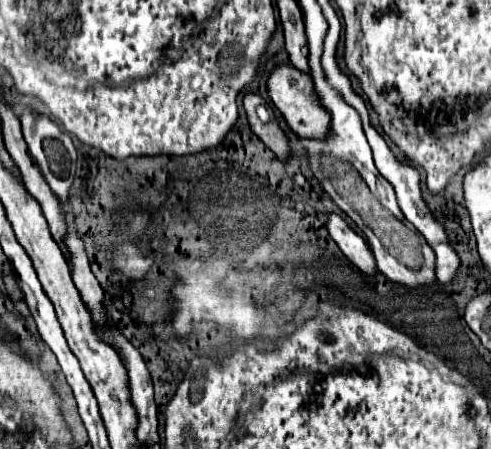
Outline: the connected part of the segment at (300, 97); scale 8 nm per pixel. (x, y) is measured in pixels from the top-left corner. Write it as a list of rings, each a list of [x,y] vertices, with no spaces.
[[[280,63],[274,67],[274,71],[268,77],[268,97],[272,99],[272,103],[278,107],[278,111],[282,113],[282,117],[286,119],[288,127],[300,135],[300,137],[312,137],[312,139],[322,139],[328,135],[330,129],[330,115],[326,113],[326,109],[322,109],[318,105],[318,99],[312,91],[312,83],[310,83],[310,75],[294,69],[290,63]]]

